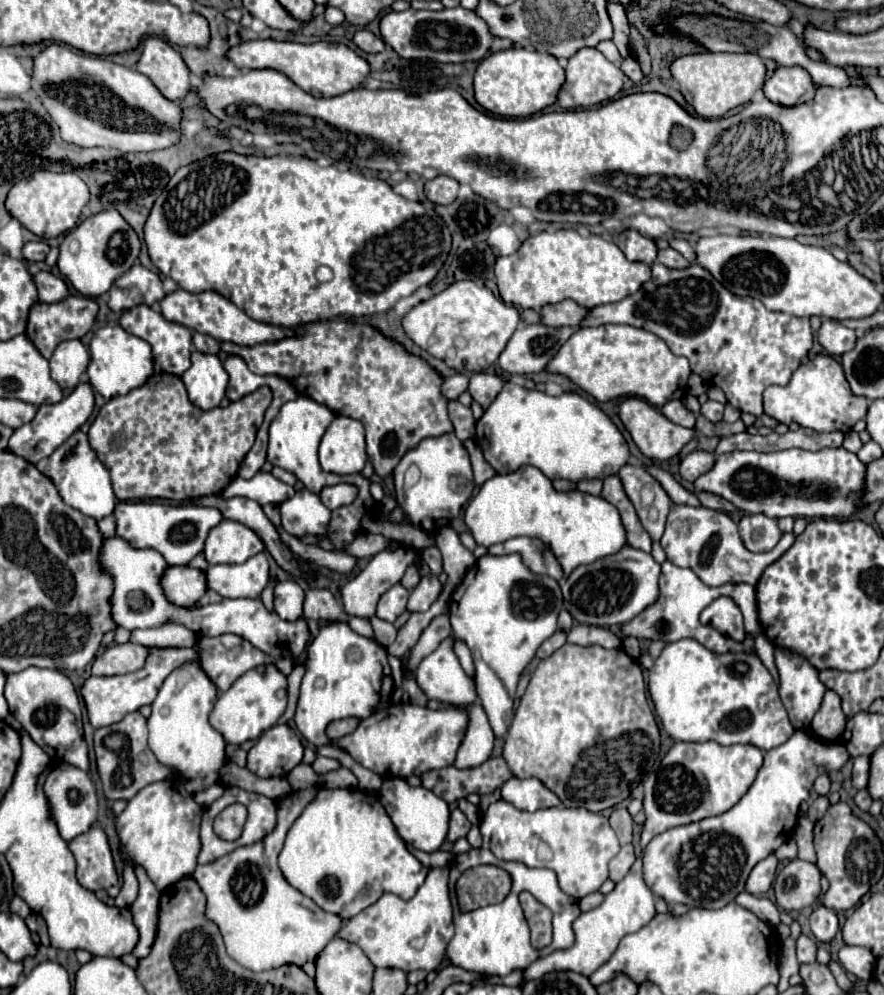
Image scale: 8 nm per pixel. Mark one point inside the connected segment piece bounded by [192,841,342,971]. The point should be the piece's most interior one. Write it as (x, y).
(265, 922)

